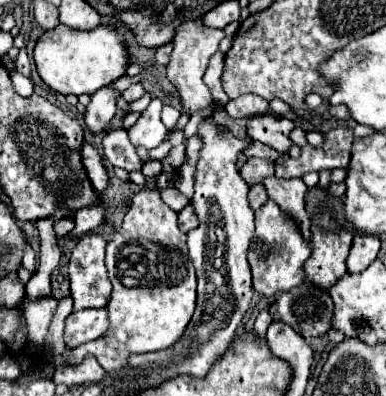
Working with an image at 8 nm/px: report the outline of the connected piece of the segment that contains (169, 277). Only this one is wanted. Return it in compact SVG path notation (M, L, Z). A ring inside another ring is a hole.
M162 173L155 189L143 189L133 197L133 203L123 219L119 231L111 233L107 243L107 269L113 285L111 299L107 303L109 329L95 341L69 351L69 359L51 355L49 365L75 367L85 353L93 353L101 367L111 373L127 363L131 353L149 353L171 347L185 331L197 297L195 267L185 253L185 233L177 227L177 213L165 205L161 191L173 187L177 175Z

